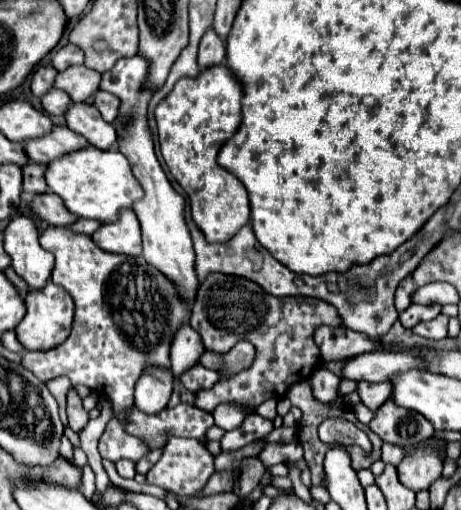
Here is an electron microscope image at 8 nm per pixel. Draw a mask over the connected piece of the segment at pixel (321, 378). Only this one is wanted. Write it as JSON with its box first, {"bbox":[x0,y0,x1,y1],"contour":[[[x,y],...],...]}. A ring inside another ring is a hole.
{"bbox":[308,367,340,403],"contour":[[[320,367],[318,371],[314,371],[314,375],[308,379],[308,383],[310,383],[316,399],[320,399],[322,403],[328,403],[338,397],[340,377],[334,375],[332,371],[328,371],[326,367]]]}

